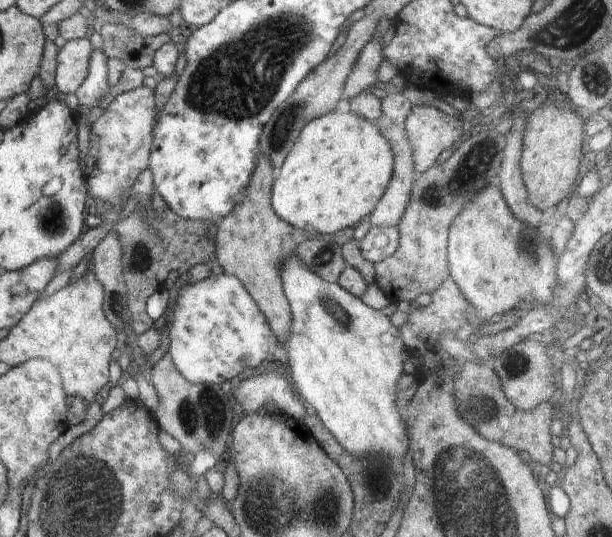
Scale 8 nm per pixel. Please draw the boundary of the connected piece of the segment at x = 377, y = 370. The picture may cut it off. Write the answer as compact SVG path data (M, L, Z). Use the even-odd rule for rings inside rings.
M294 255L281 264L281 282L291 314L289 338L283 342L289 356L285 370L303 403L319 416L323 426L335 436L347 454L381 454L403 462L407 453L405 420L397 407L399 380L410 353L399 329L388 316L363 303L360 297L347 292L338 282L327 282L311 272Z

